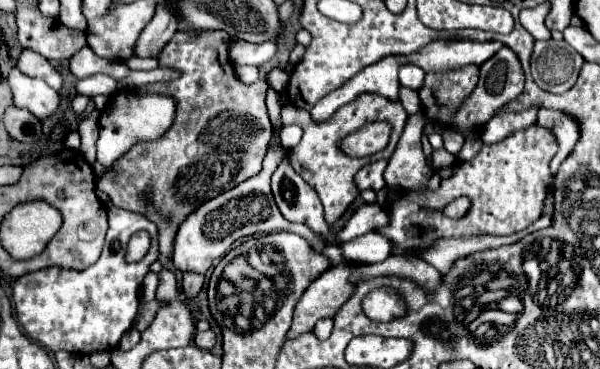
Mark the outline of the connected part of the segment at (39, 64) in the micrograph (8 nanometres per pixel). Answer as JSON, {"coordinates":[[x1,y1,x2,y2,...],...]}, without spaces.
{"coordinates":[[23,49,19,53,19,59,17,59,17,69,21,69,25,75,29,77,37,77,37,79,43,79,47,85,51,85,55,91,61,91,61,75,55,71,55,67,43,59,43,55,39,55,37,51,29,51,29,49]]}

